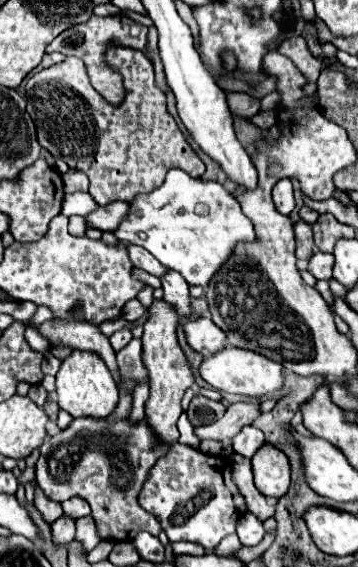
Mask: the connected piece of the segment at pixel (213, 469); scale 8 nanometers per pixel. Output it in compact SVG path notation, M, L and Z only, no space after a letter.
M181 443L171 445L167 449L167 453L157 459L155 467L149 473L149 479L143 485L139 503L141 503L143 509L147 509L149 513L153 513L157 517L157 521L161 523L161 527L167 533L171 543L189 541L189 543L201 545L205 551L213 551L225 535L235 533L237 519L247 511L245 509L245 499L241 497L239 489L233 485L231 469L229 469L227 459L205 455L205 453L195 451L195 449L191 449L187 445L181 445Z

